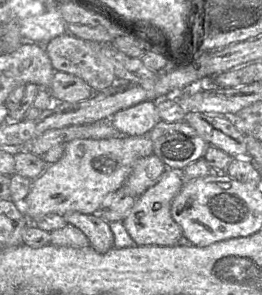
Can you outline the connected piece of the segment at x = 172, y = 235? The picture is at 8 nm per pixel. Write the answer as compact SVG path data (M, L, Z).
M166 168L158 181L136 198L135 204L122 221L136 245L175 246L183 237L180 226L171 215L171 203L184 184L181 171Z

